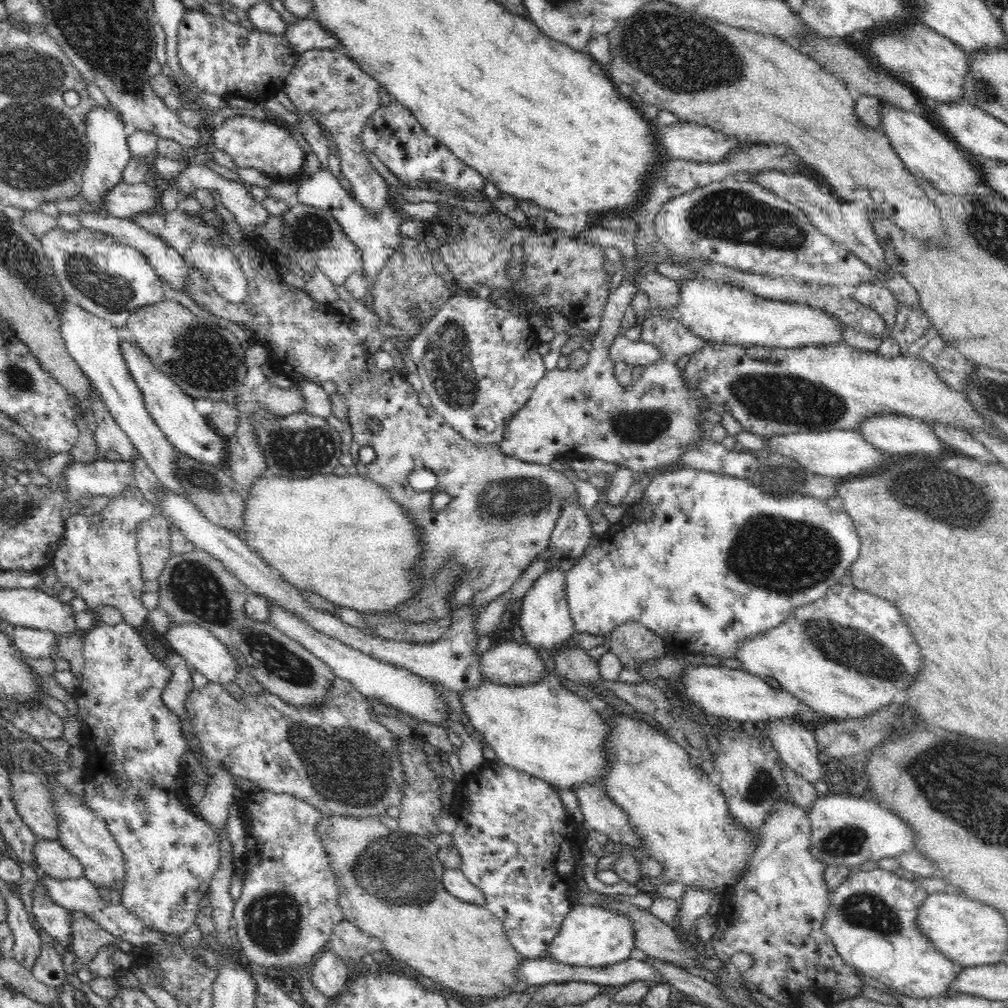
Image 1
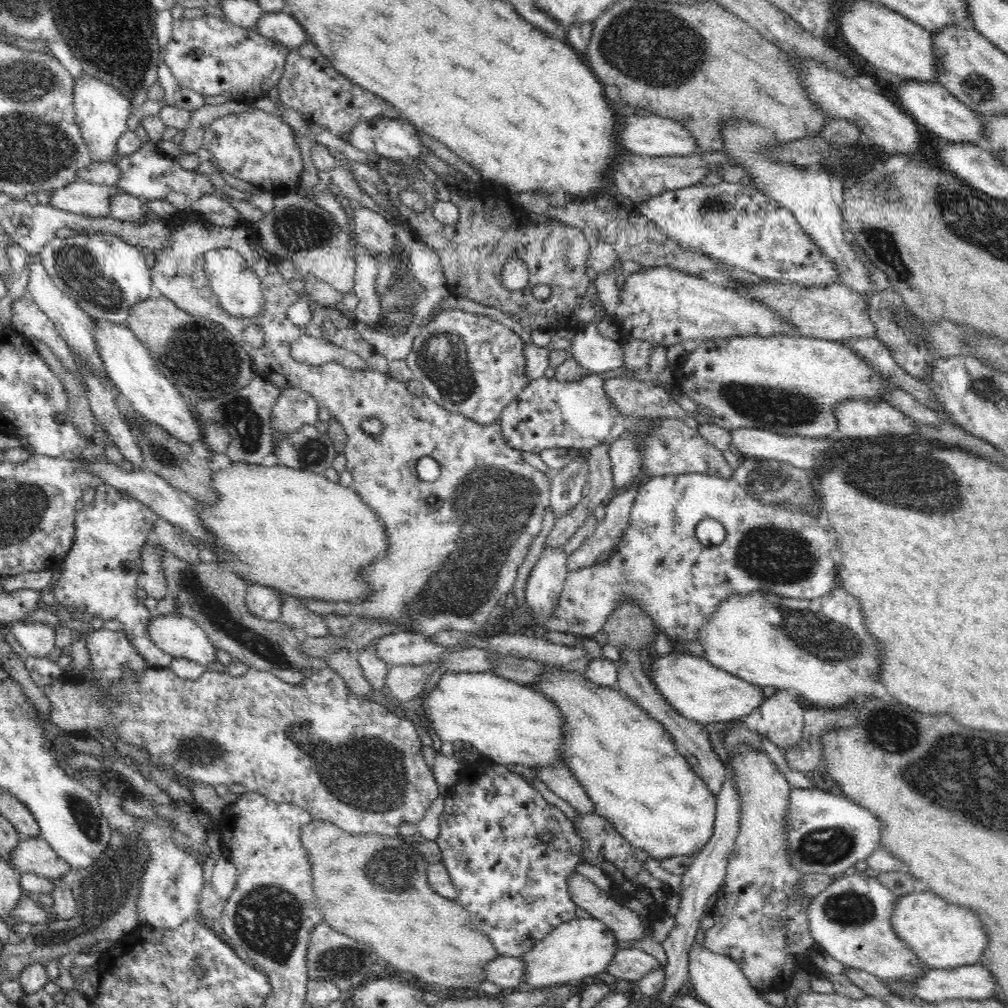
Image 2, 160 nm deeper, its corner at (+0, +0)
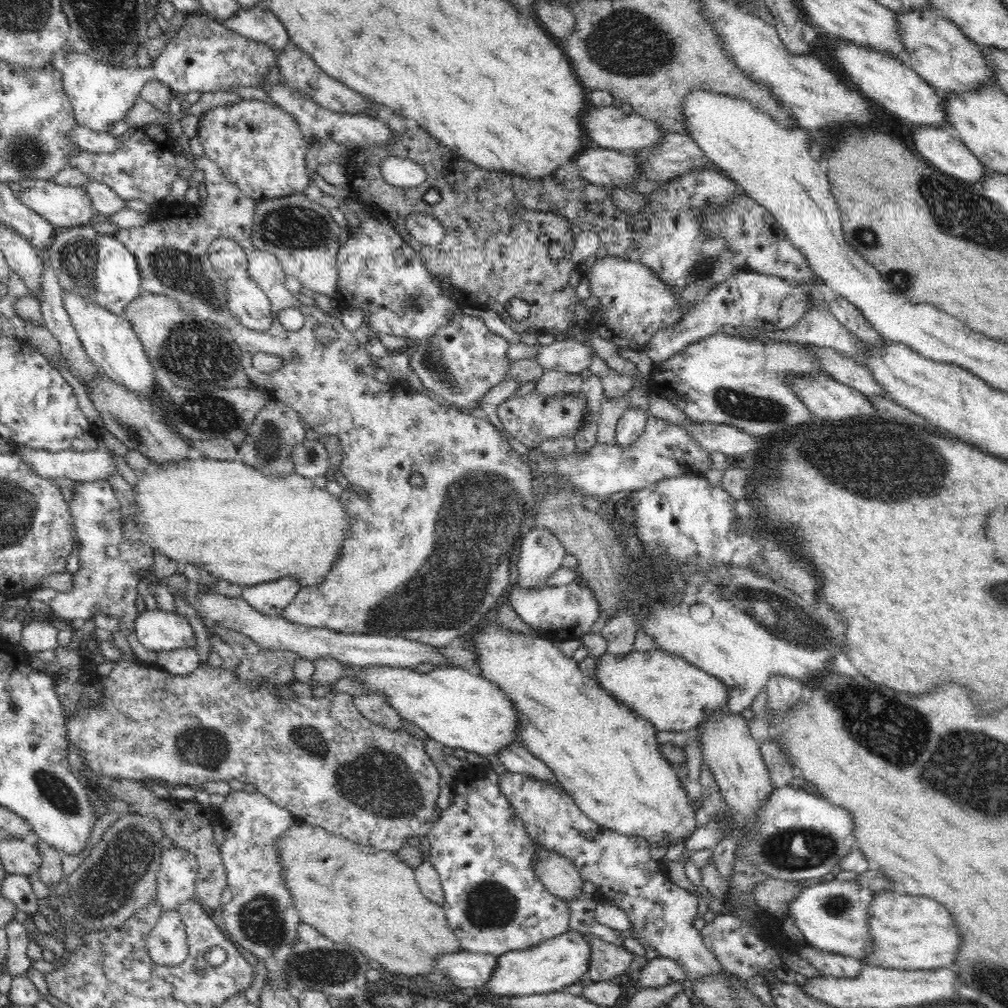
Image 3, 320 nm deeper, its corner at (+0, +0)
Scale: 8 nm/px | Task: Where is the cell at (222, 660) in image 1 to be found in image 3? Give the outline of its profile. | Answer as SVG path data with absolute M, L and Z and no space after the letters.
M146 609L135 618L135 636L148 649L166 652L175 648L194 649L194 629L178 612Z

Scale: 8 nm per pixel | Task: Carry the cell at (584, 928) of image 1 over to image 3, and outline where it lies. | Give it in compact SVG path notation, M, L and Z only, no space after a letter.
M569 929L560 936L548 938L538 946L498 955L494 970L485 986L488 992L507 997L562 991L570 984L582 981L586 977L589 962L590 947L585 934Z

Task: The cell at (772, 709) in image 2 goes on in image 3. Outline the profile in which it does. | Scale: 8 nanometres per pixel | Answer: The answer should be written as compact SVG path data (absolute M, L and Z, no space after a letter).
M772 675L767 687L767 710L772 713L782 713L787 711L787 708L797 707L797 704L802 701L802 684L800 681L792 679L786 675Z

